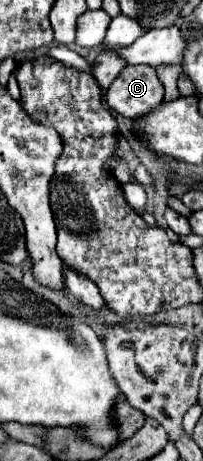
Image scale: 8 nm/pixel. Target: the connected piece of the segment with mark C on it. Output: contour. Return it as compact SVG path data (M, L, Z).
M125 66L105 94L107 106L125 118L137 118L163 102L163 84L153 66Z

